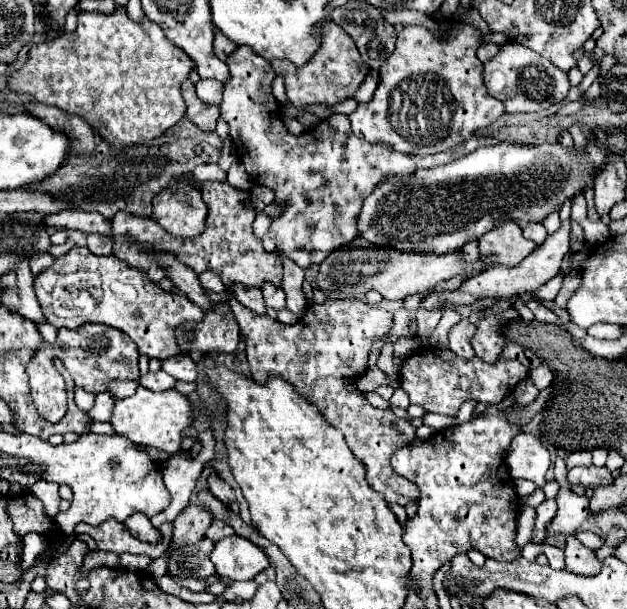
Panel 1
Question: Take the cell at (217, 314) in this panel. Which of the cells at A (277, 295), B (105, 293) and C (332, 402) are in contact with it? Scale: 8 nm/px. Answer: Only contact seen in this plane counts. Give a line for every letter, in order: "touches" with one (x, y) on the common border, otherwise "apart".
A: apart
B: touches (183, 323)
C: touches (234, 316)

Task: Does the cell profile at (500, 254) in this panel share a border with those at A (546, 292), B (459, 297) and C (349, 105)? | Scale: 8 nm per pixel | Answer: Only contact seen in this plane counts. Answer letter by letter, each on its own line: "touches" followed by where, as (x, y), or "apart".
A: apart
B: touches (515, 265)
C: apart

